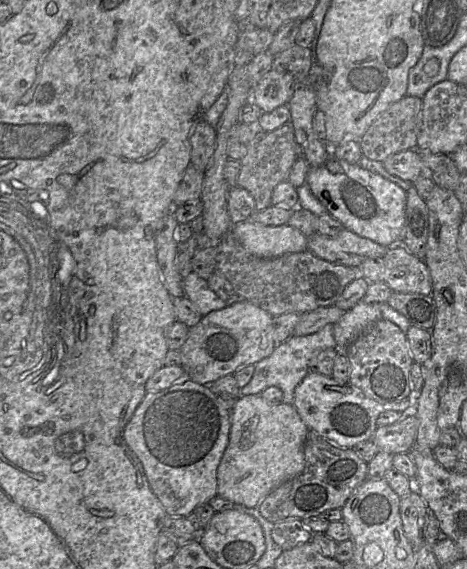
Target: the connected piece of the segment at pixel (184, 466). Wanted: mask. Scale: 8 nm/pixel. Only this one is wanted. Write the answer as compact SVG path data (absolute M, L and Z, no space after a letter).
M183 378L182 380L175 382L169 388L158 392L147 392L134 413L130 417L129 421L123 430L123 440L128 448L139 459L143 471L147 477L149 485L162 504L167 516L180 516L185 517L193 513L197 507L209 503L213 498L218 496L217 494L217 469L222 459L222 456L226 450L229 442L230 435L230 410L227 410L223 404L219 401L218 395L215 394L210 385L202 385L196 383L190 378Z

